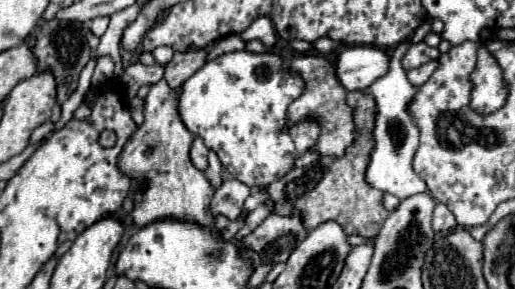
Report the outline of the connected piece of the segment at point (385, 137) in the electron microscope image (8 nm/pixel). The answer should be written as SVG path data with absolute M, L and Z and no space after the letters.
M403 41L393 57L391 57L391 65L385 77L377 79L371 87L369 93L375 97L377 101L377 117L375 117L375 149L371 153L371 163L367 167L367 183L373 185L375 189L383 191L383 193L391 193L399 199L407 199L409 195L417 195L427 191L425 181L413 171L413 157L419 145L419 129L413 125L413 119L407 111L411 99L415 97L417 89L409 83L405 69L401 67L401 57L407 53L409 49L409 41Z

